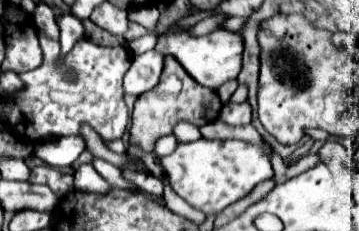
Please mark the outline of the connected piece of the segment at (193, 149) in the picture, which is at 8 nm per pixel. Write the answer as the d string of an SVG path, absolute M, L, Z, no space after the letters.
M200 139L188 145L180 143L172 155L162 157L162 165L170 177L172 189L194 209L200 209L206 215L220 213L230 203L248 195L254 189L254 185L274 175L270 167L270 159L264 153L264 147L236 139L226 139L226 141Z

